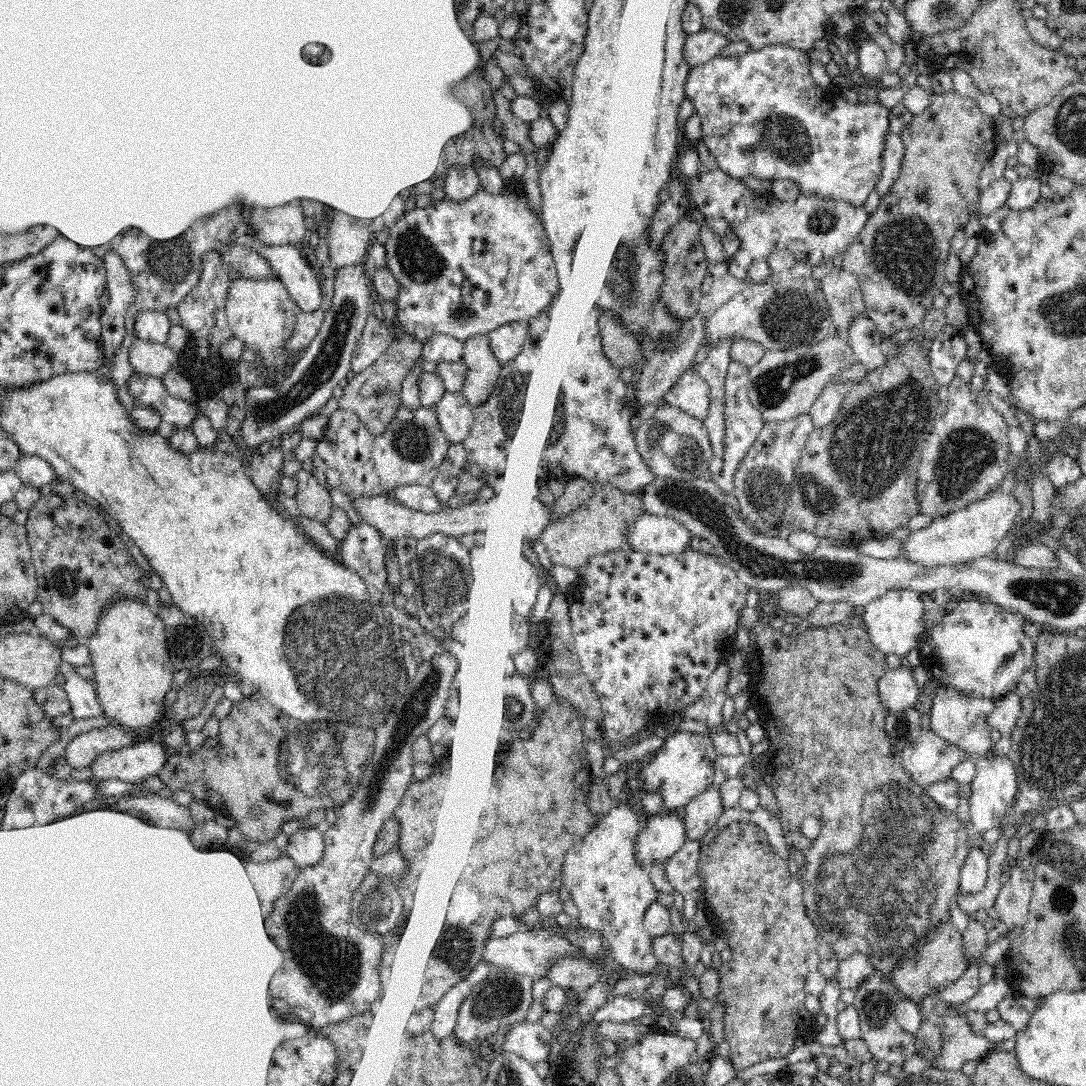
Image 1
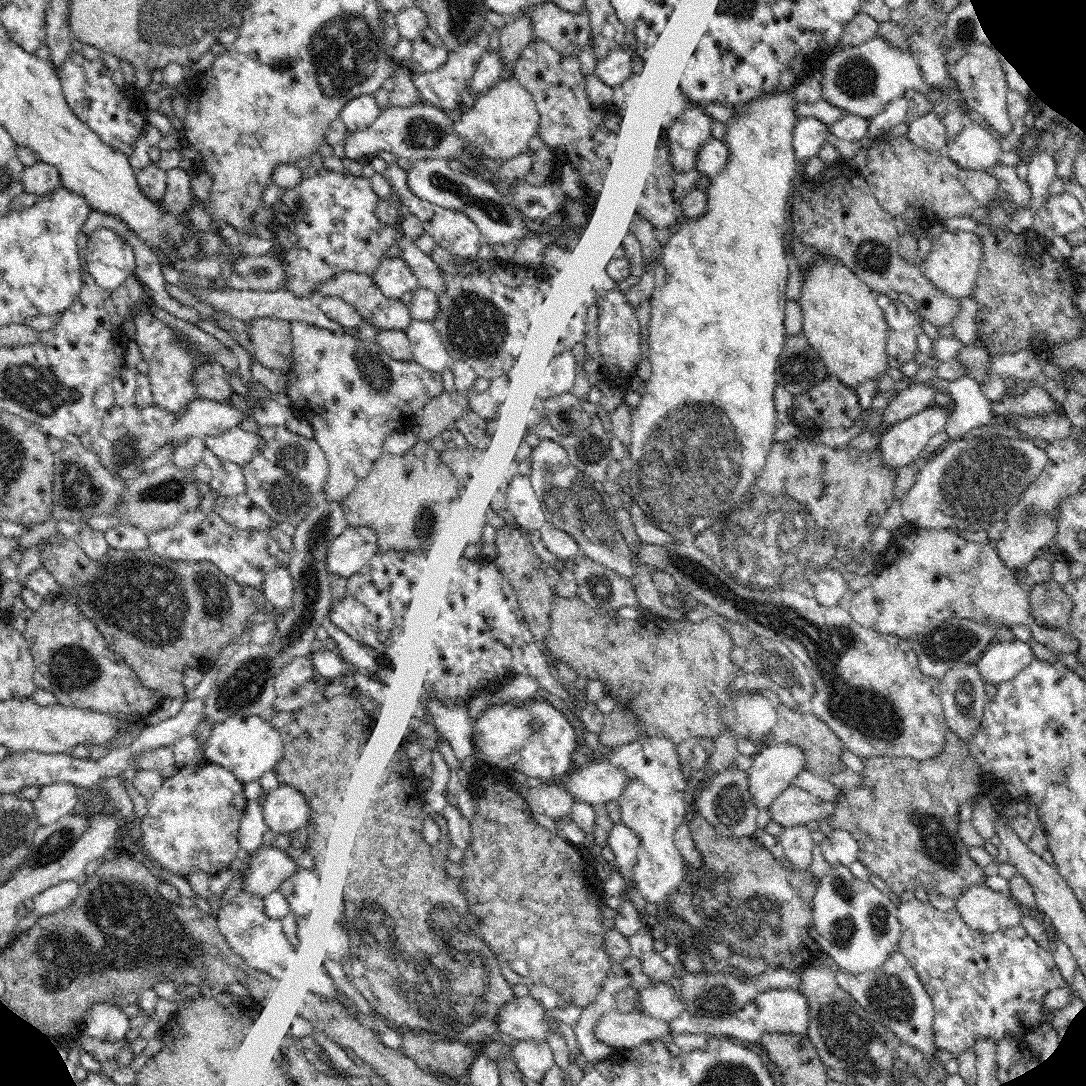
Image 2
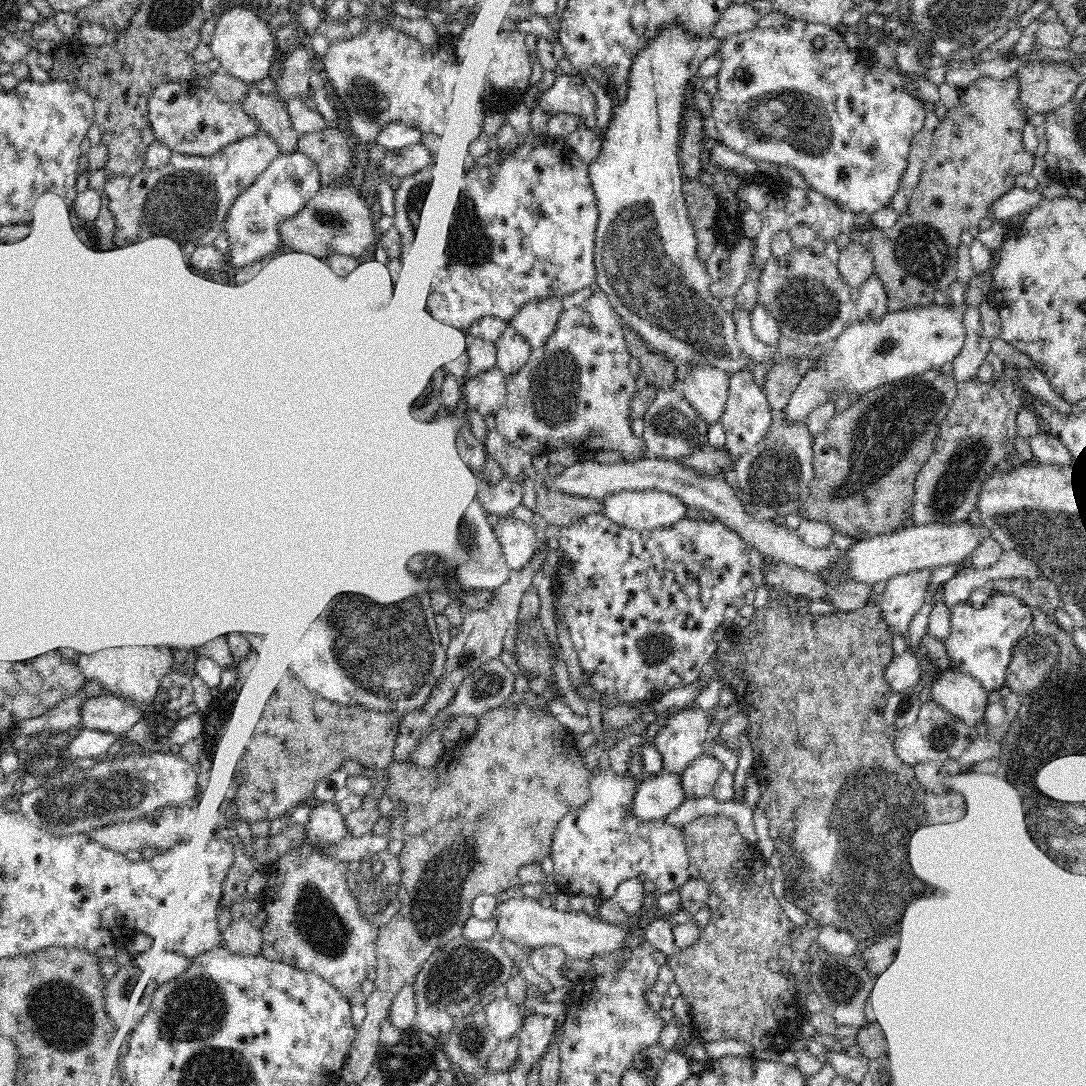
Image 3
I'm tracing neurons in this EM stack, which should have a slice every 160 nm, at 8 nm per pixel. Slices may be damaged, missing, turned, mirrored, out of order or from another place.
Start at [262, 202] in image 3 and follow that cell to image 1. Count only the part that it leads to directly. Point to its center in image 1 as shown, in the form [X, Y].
[277, 216]

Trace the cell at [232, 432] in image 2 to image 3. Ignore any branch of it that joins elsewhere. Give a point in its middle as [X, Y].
[707, 388]

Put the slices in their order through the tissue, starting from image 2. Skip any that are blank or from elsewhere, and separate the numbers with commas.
2, 1, 3

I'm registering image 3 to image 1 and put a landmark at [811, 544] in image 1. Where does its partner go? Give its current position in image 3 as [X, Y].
[813, 529]

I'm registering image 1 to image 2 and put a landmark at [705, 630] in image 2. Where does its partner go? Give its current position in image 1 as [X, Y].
[422, 791]

